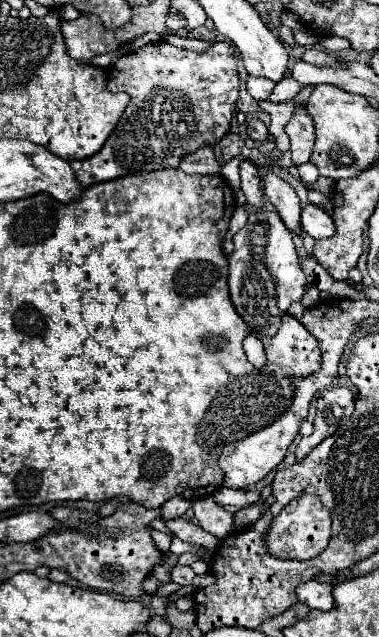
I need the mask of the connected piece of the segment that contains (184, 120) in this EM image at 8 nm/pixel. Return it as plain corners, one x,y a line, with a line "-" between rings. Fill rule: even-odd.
168,42
146,44
134,52
124,54
110,70
108,90
110,92
128,92
132,96
130,104
126,106
126,112
122,114
118,126
108,136
108,140
100,152
96,152
94,156
90,156
86,160
70,162
78,182
82,184
82,188
86,188
96,182
114,180
114,178
142,172
142,170
160,170
166,166
178,168
178,160
184,154
194,152
202,144
214,146
228,132
230,120
234,116
238,88
240,88
238,64
236,64
232,44
228,44
228,42
216,42
204,54
176,48

